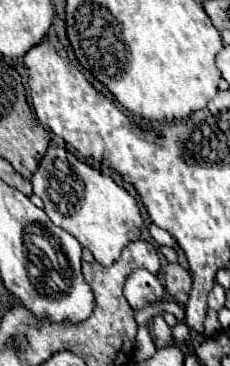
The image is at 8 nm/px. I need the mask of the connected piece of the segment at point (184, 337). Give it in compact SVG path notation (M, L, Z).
M178 323L178 325L172 329L172 333L174 333L174 339L176 339L178 343L182 343L182 345L190 345L190 343L192 343L190 329L188 329L184 323Z

